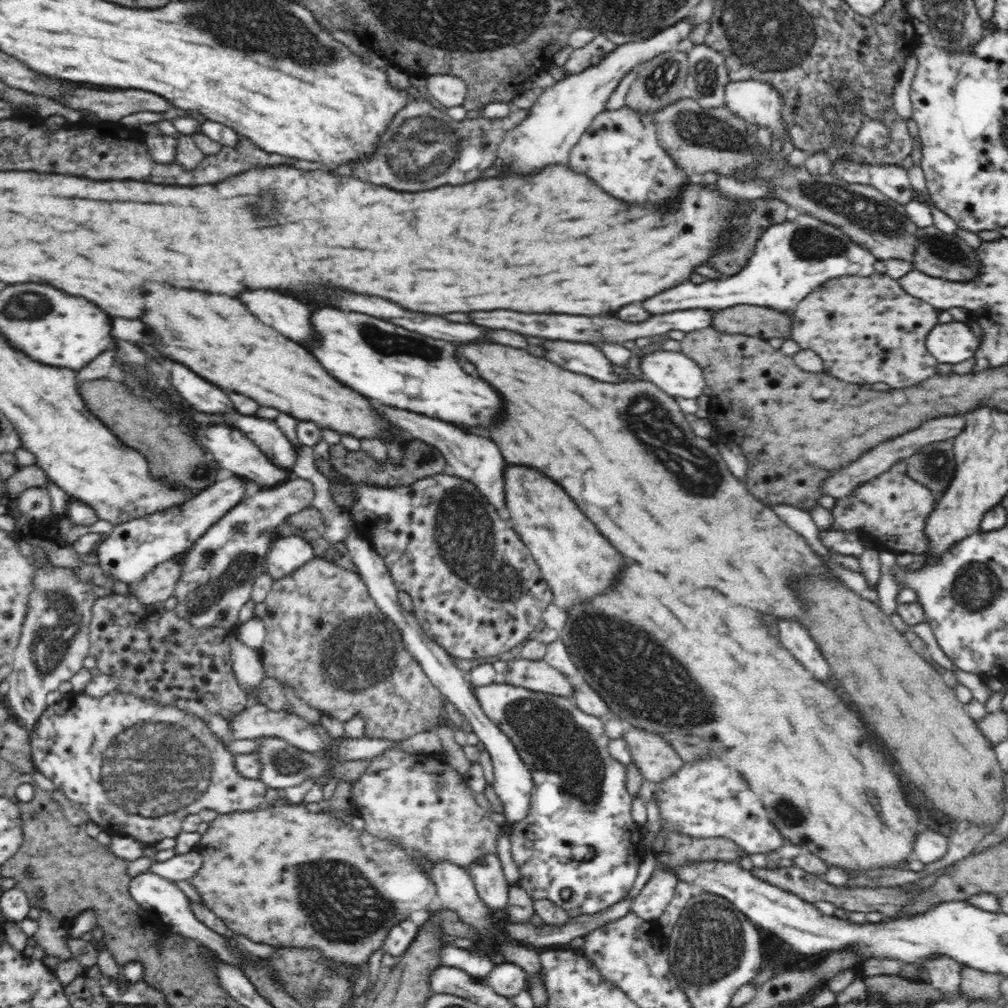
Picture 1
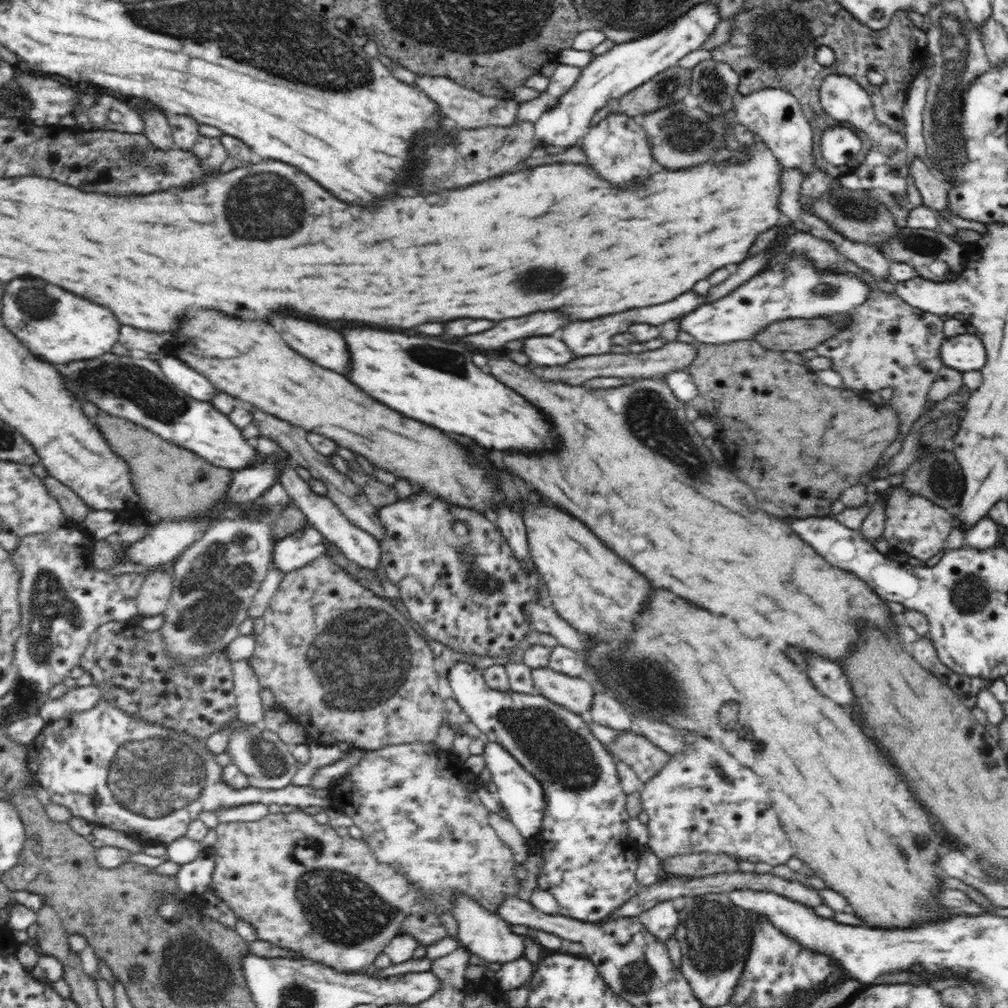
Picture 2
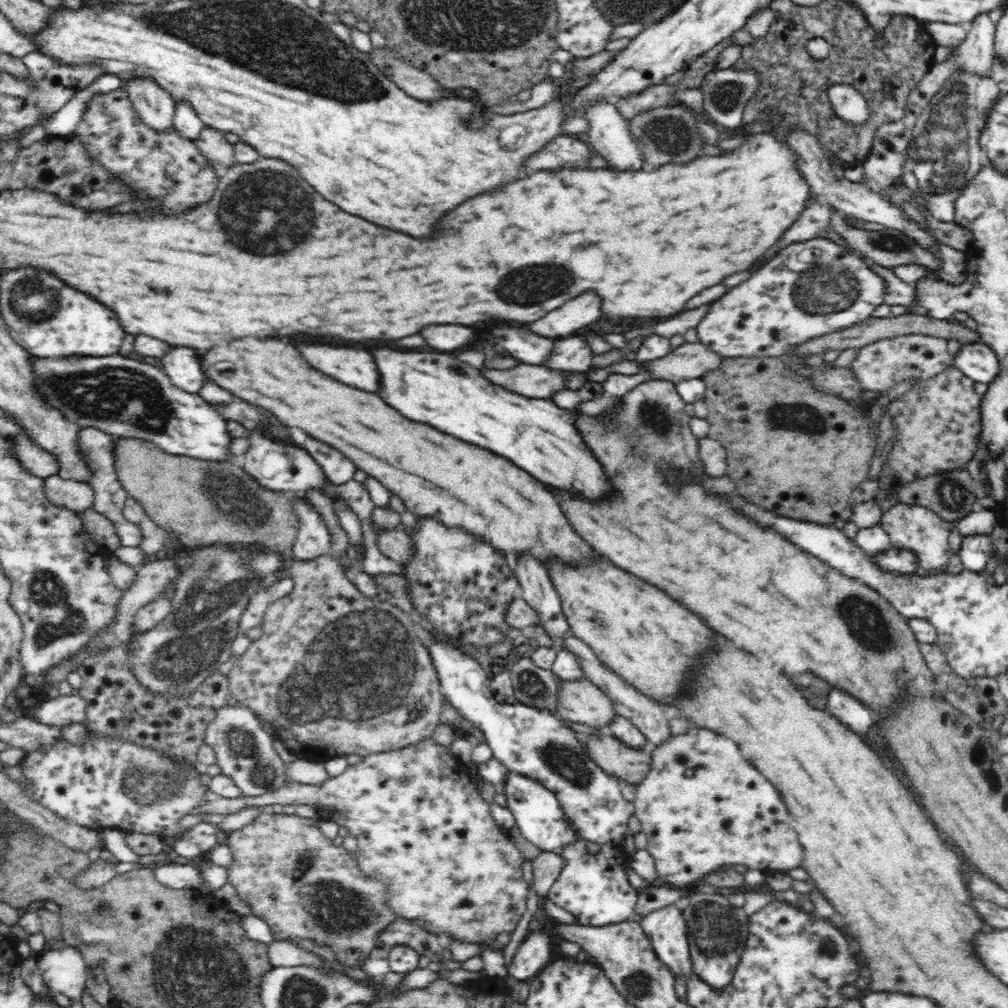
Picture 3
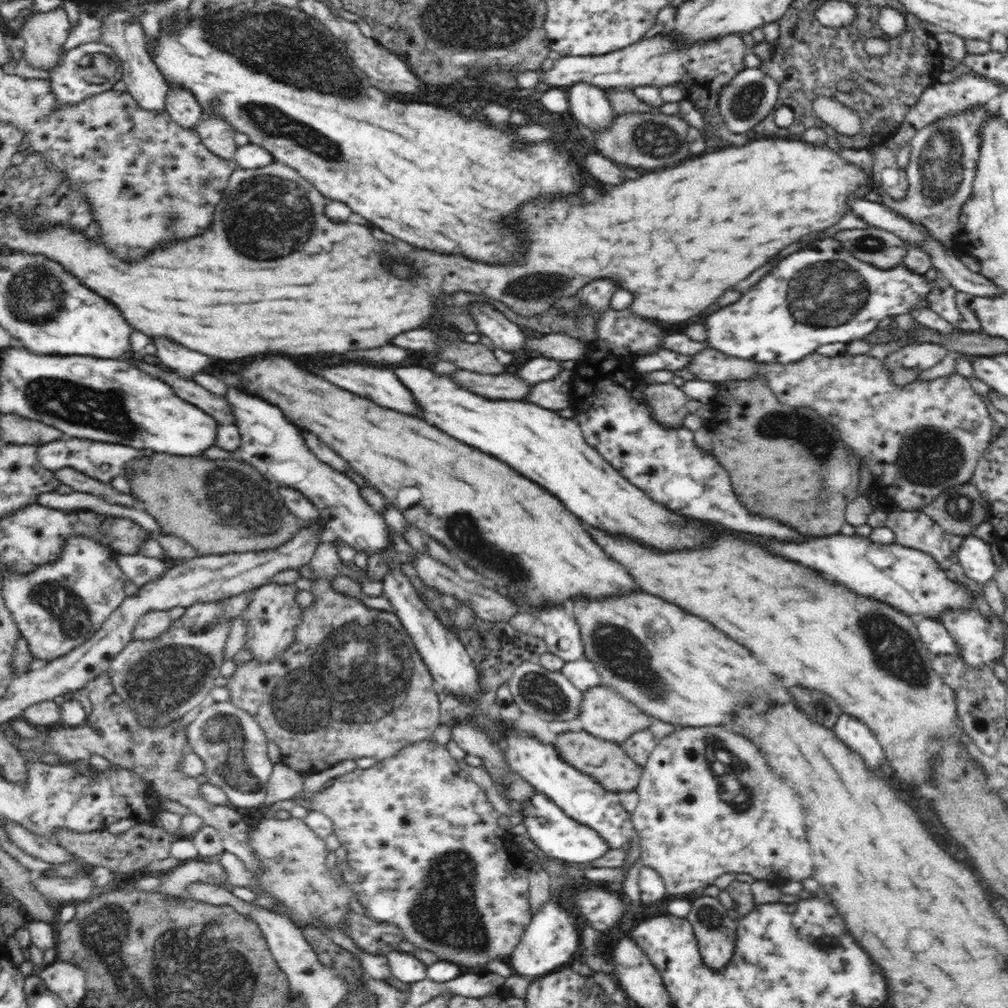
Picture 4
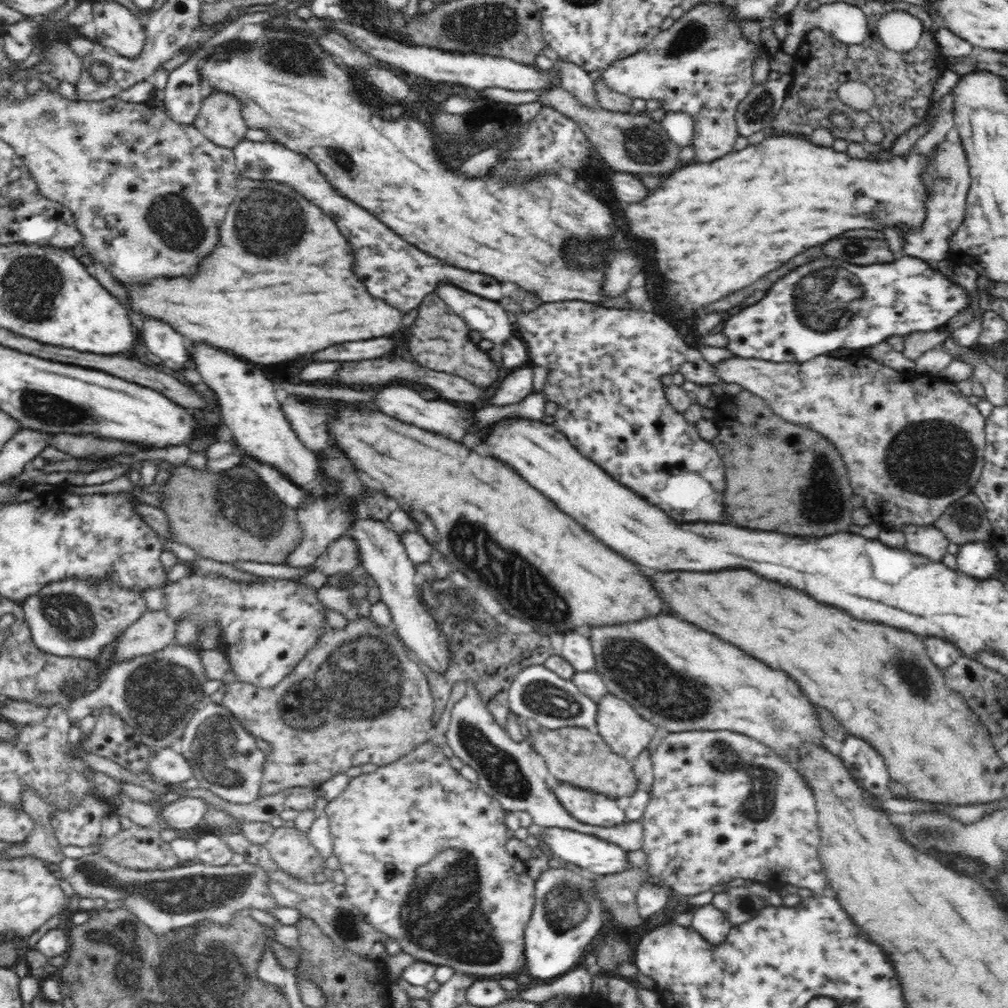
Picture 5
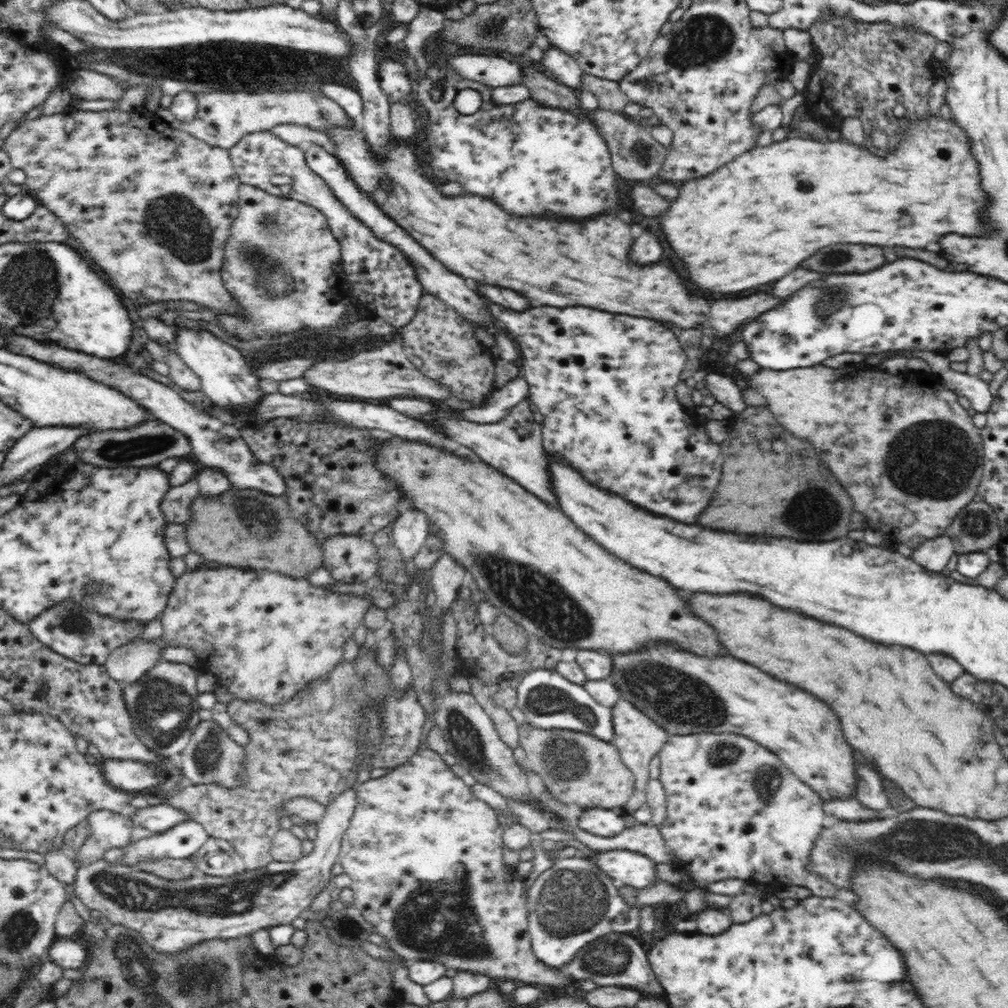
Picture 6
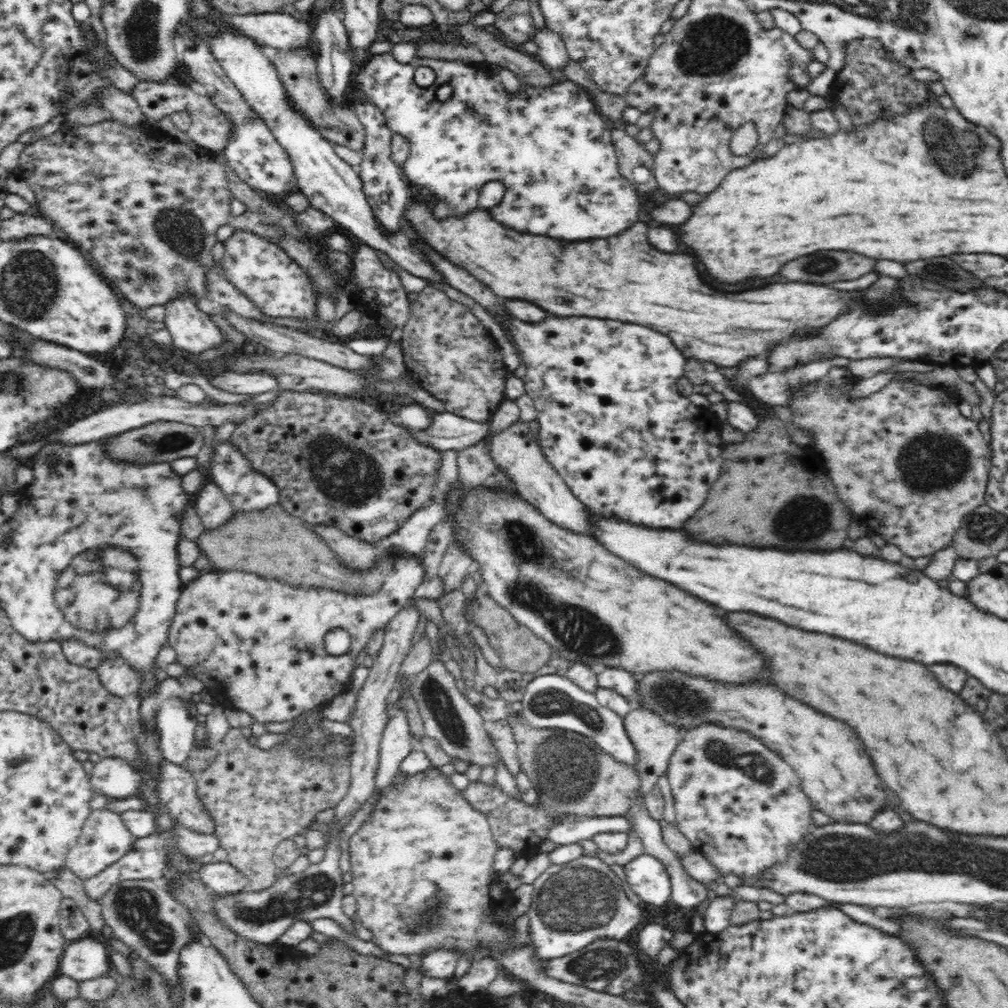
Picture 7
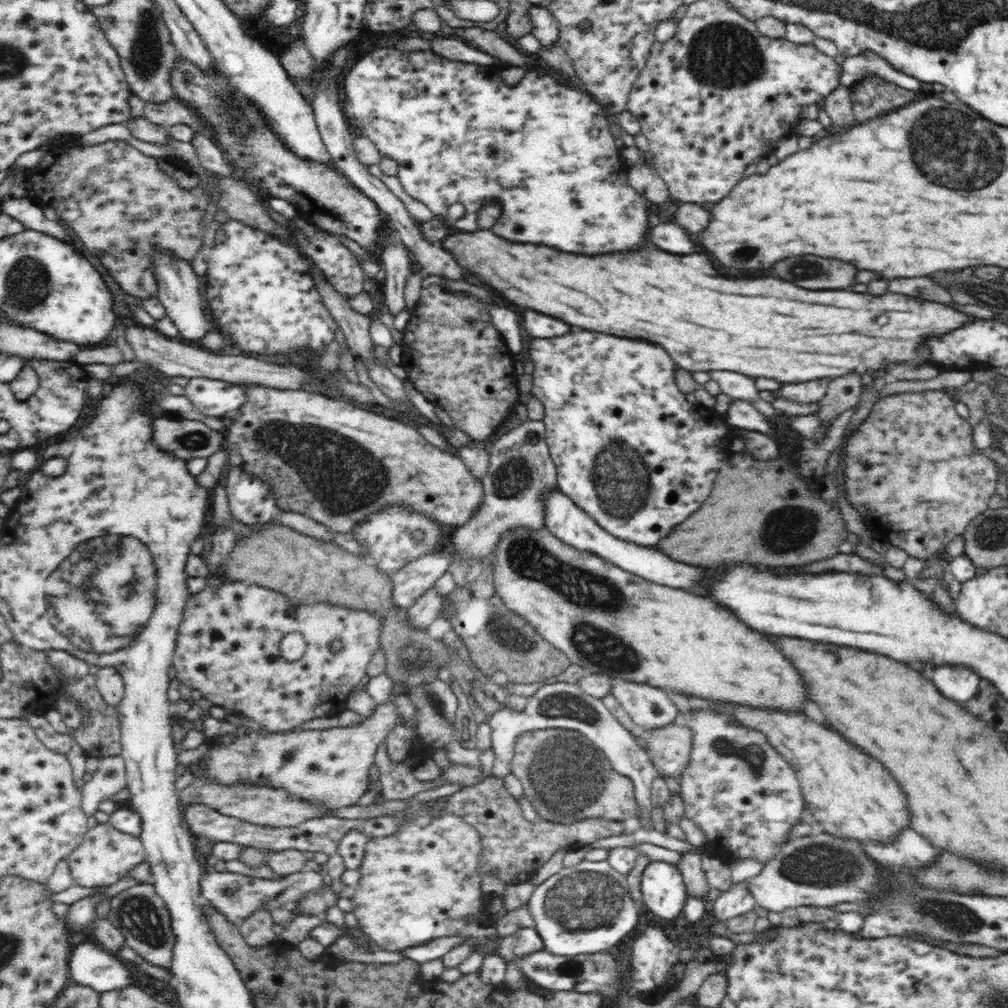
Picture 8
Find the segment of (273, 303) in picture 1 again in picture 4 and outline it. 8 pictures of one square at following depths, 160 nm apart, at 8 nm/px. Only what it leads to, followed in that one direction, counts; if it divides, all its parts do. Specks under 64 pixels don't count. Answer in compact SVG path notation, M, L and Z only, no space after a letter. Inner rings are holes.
M346 362L346 364L336 364L336 366L324 366L322 368L322 376L328 382L332 382L332 384L348 390L348 392L354 392L354 394L358 394L362 398L370 398L378 406L392 408L396 412L410 414L410 416L420 416L422 418L422 410L418 408L418 402L414 400L414 396L410 396L410 390L398 380L398 376L392 370L374 368L374 366L366 366L366 364Z

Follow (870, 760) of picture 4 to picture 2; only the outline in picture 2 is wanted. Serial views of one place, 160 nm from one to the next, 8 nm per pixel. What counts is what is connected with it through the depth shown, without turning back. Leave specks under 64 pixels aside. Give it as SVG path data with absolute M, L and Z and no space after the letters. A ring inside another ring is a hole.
M808 658L808 674L810 680L814 682L814 686L830 700L838 702L844 708L852 708L854 706L854 692L844 676L844 672L840 670L840 666L836 666L830 660L824 658Z

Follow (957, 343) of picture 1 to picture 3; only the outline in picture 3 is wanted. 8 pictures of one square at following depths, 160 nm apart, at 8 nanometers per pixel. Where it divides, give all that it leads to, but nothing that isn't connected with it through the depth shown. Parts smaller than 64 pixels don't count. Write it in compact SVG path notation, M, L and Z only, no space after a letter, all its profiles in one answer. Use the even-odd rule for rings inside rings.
M982 342L962 344L960 352L952 362L968 378L982 384L990 384L1000 372L997 354L992 347Z

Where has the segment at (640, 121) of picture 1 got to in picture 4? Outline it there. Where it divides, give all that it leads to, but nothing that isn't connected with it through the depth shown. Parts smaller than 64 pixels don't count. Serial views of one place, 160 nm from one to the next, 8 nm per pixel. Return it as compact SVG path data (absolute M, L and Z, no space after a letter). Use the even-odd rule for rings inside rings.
M576 82L567 88L567 92L572 115L592 132L609 127L616 118L604 89L586 82Z

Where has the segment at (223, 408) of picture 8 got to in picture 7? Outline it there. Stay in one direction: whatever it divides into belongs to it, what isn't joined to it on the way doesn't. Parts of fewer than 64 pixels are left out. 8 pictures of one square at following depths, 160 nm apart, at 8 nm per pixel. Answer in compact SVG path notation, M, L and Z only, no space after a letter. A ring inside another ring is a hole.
M224 371L219 375L208 377L212 386L230 392L230 394L252 394L257 395L268 390L275 390L277 380L272 374L267 372L246 372L240 374L239 372Z

